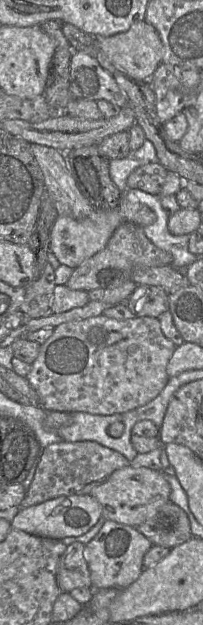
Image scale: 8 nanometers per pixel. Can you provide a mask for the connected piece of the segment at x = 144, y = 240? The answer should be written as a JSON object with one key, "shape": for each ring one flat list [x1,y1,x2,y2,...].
{"shape":[[123,222,113,233,105,248,73,270,66,286,72,290,91,291,115,288,131,278,134,267,171,265,172,255,157,248,144,234,143,227]]}

